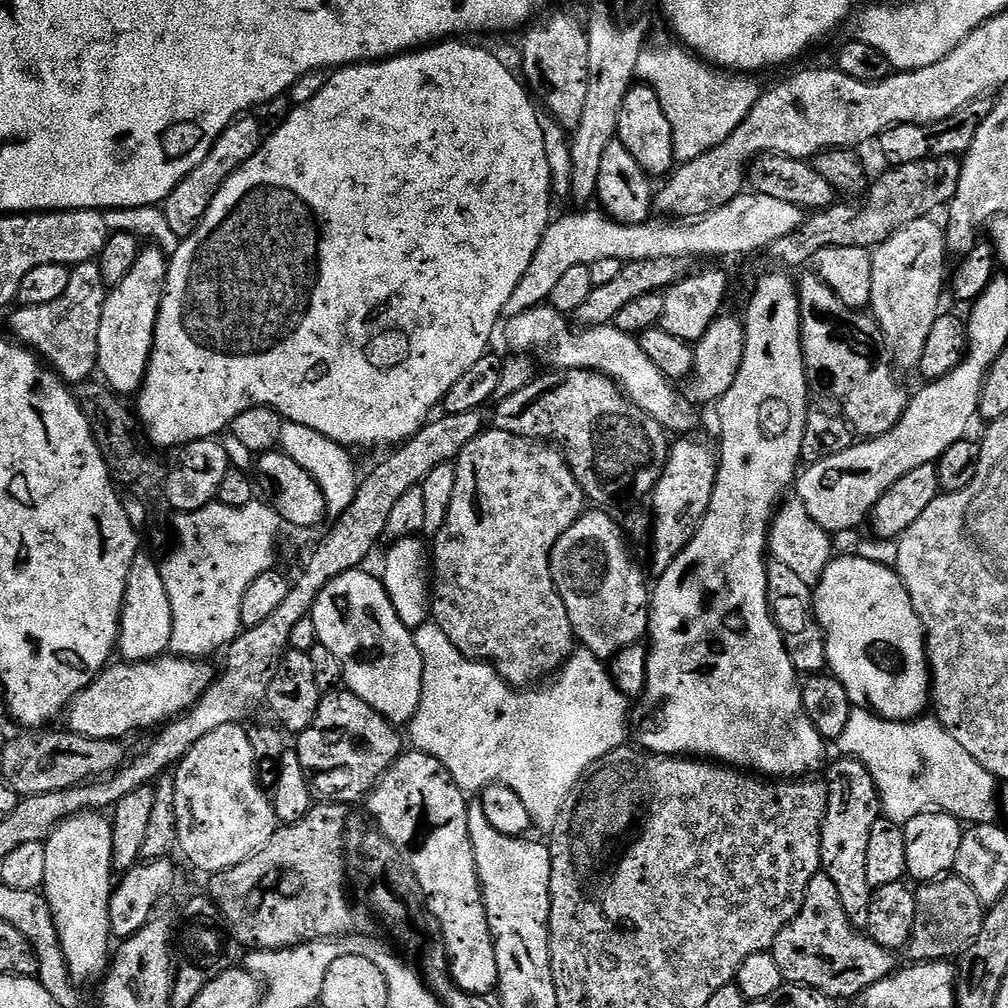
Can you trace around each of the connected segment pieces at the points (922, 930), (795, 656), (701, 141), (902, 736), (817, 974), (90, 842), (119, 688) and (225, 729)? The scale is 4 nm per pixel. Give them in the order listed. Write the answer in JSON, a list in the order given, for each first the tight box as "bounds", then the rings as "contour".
[{"bounds":[906,878,986,962],"contour":[[[941,878],[935,882],[924,882],[915,889],[916,917],[912,941],[906,955],[912,962],[929,960],[955,961],[971,946],[982,931],[986,906],[974,894],[968,883],[959,878]]]},{"bounds":[767,559,826,674],"contour":[[[774,559],[767,561],[768,566],[768,609],[772,618],[784,637],[784,645],[790,654],[790,662],[794,662],[797,673],[820,674],[825,671],[826,642],[824,631],[816,617],[816,601],[813,585],[802,582],[802,578],[784,563]]]},{"bounds":[635,36,762,163],"contour":[[[664,36],[645,45],[635,70],[639,83],[650,85],[662,105],[674,134],[675,158],[679,163],[693,160],[720,145],[741,125],[757,104],[762,87],[755,77],[729,74],[702,61],[695,53]]]},{"bounds":[836,707,999,826],"contour":[[[855,707],[851,714],[850,720],[846,724],[845,730],[842,732],[842,738],[836,741],[837,748],[840,748],[841,755],[848,757],[849,759],[860,760],[868,770],[870,770],[871,777],[874,778],[875,786],[879,790],[881,811],[883,817],[888,819],[895,824],[901,826],[908,824],[910,819],[917,817],[918,814],[929,810],[937,810],[946,813],[950,813],[951,816],[955,817],[961,823],[974,825],[974,824],[991,824],[999,815],[999,795],[998,795],[998,780],[987,770],[983,761],[980,761],[972,754],[967,753],[965,749],[957,741],[954,736],[951,735],[937,720],[932,716],[924,716],[914,721],[896,721],[896,720],[883,720],[877,714],[869,711],[865,708]]]},{"bounds":[770,870,897,998],"contour":[[[823,870],[817,872],[814,878],[810,878],[810,886],[804,895],[800,913],[780,931],[770,951],[774,962],[778,962],[778,970],[784,975],[787,983],[804,984],[807,988],[816,988],[829,998],[859,997],[870,986],[874,986],[874,982],[885,980],[887,976],[893,975],[897,967],[897,957],[893,953],[878,947],[861,929],[852,927],[850,918],[846,918],[846,910],[842,910],[842,898],[838,898],[838,886],[830,882],[830,878]]]},{"bounds":[42,814,114,986],"contour":[[[100,814],[72,816],[63,820],[43,841],[46,878],[42,895],[54,918],[68,973],[80,986],[103,981],[110,963],[108,940],[113,939],[110,902],[114,887],[112,826],[102,817]]]},{"bounds":[66,654,214,741],"contour":[[[165,654],[154,660],[116,663],[109,663],[108,667],[97,676],[95,682],[80,691],[68,705],[66,721],[68,720],[67,727],[71,731],[95,740],[123,741],[124,736],[130,735],[131,732],[140,732],[143,728],[155,729],[176,719],[177,716],[184,715],[189,709],[195,707],[200,696],[207,691],[214,679],[214,671],[212,672],[211,666],[208,665],[211,663],[187,660],[185,656]]]},{"bounds":[174,723,278,874],"contour":[[[243,723],[218,726],[185,754],[174,772],[178,848],[194,867],[207,874],[246,862],[274,838],[278,827],[271,799],[256,781],[258,752],[244,727]]]}]

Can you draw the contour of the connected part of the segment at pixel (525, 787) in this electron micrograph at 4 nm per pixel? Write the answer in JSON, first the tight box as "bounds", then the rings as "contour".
{"bounds":[410,622,630,834],"contour":[[[427,622],[421,625],[420,628],[415,629],[414,635],[418,650],[422,653],[424,673],[422,674],[422,698],[410,725],[410,731],[412,731],[411,747],[417,752],[424,752],[428,756],[438,758],[438,762],[442,762],[442,766],[448,771],[452,781],[466,794],[472,794],[472,792],[479,794],[492,784],[501,784],[510,790],[514,790],[514,794],[518,794],[518,798],[522,798],[522,806],[526,806],[526,810],[530,814],[533,829],[537,833],[539,831],[544,832],[544,834],[551,833],[552,827],[558,822],[558,814],[562,810],[566,798],[572,793],[577,782],[583,778],[585,770],[594,762],[598,762],[598,758],[613,752],[615,748],[625,747],[624,735],[627,737],[630,732],[629,697],[621,694],[618,686],[614,686],[609,669],[593,652],[587,650],[573,651],[572,657],[564,663],[564,667],[560,669],[558,675],[551,682],[545,683],[543,686],[533,687],[531,690],[517,690],[511,684],[507,684],[496,673],[492,665],[463,656],[450,642],[450,638],[446,638],[446,634],[442,634],[442,630],[435,622]]]}

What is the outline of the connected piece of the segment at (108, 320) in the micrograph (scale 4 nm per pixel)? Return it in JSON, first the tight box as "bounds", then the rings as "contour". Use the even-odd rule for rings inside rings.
{"bounds":[98,247,169,398],"contour":[[[141,247],[138,254],[138,262],[134,262],[130,274],[118,282],[116,288],[111,289],[102,306],[102,326],[98,326],[98,372],[103,383],[107,384],[113,392],[121,397],[128,398],[133,394],[139,393],[140,387],[144,385],[144,375],[148,369],[148,359],[152,357],[152,343],[156,333],[156,323],[160,313],[160,303],[164,297],[164,284],[168,280],[168,262],[169,257],[164,256],[160,248]]]}

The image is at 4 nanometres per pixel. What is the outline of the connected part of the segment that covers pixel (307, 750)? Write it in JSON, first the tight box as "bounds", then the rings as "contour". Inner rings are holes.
{"bounds":[294,690,406,805],"contour":[[[333,690],[321,695],[318,714],[305,732],[299,733],[294,750],[302,762],[304,771],[310,777],[313,793],[333,804],[355,805],[355,800],[363,801],[376,787],[376,783],[390,770],[390,766],[405,751],[406,744],[400,741],[397,725],[391,724],[382,714],[378,714],[362,698],[347,690]]]}

